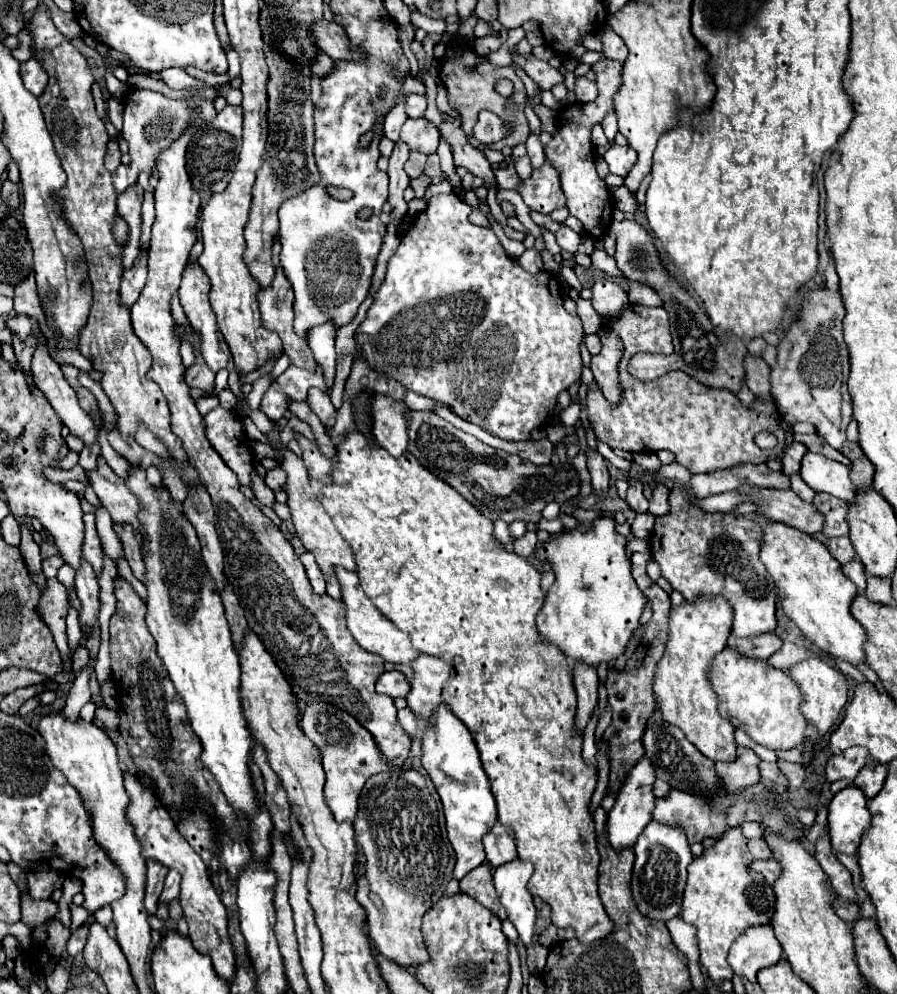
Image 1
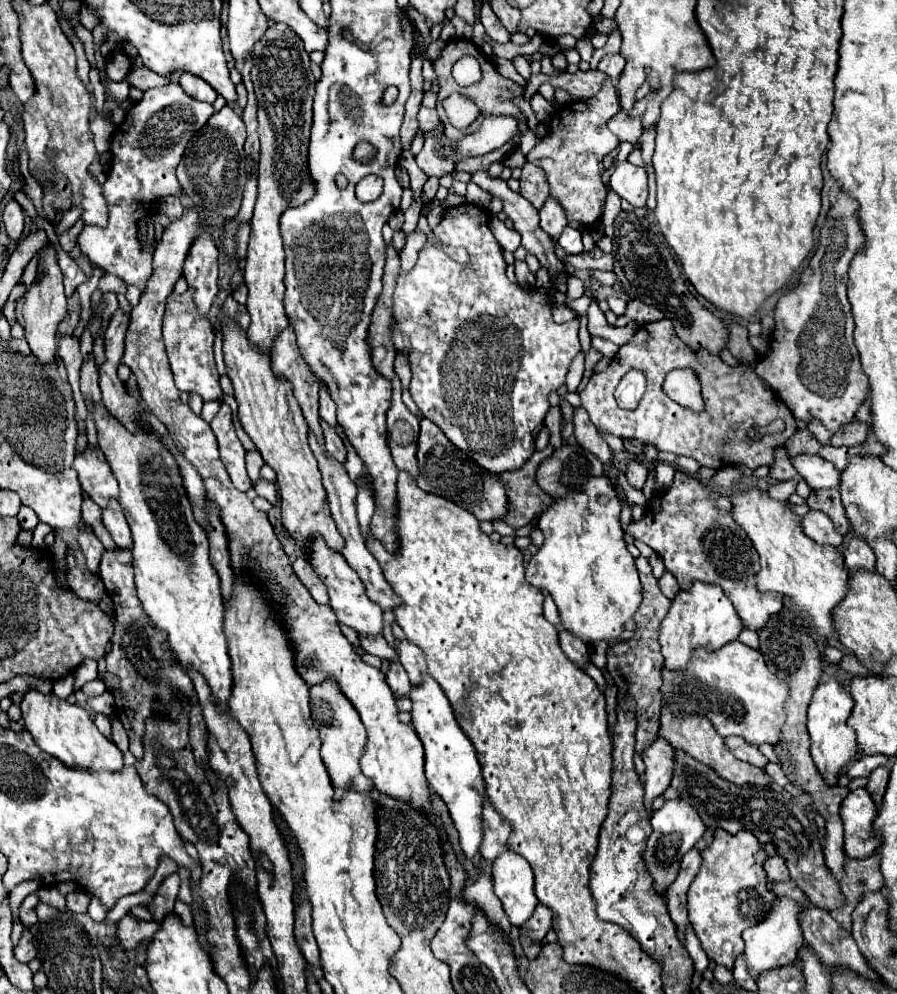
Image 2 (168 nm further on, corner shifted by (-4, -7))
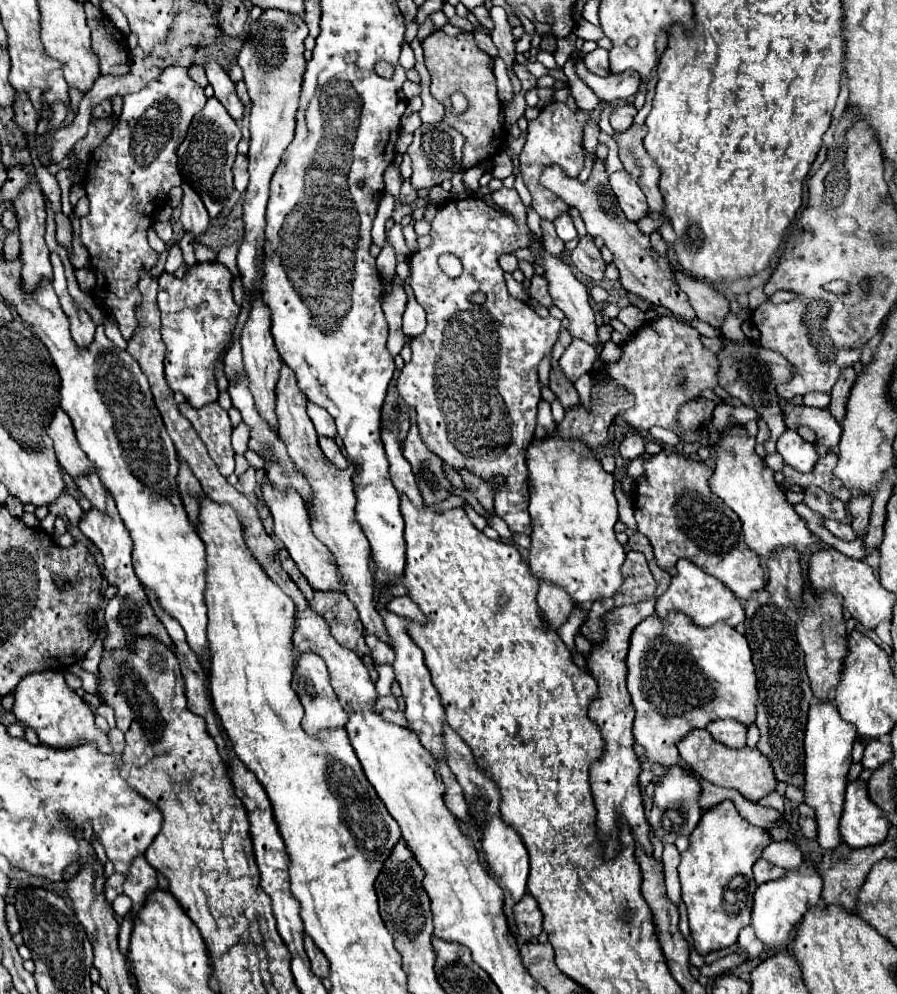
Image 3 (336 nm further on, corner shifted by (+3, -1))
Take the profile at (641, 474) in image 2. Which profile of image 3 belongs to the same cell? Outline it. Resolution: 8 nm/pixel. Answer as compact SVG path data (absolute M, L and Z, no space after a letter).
M629 430L625 434L625 438L623 438L623 442L619 444L619 450L621 450L623 458L637 458L637 456L641 456L645 452L645 438L643 438L643 434Z

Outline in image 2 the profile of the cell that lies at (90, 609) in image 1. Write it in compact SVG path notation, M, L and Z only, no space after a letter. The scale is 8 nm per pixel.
M80 530L80 534L78 534L78 544L86 556L86 562L84 562L86 572L98 576L98 566L100 566L102 554L104 554L104 546L92 532L84 532L84 530Z

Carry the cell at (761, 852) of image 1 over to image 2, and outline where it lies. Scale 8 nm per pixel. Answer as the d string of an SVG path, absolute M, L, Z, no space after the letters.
M778 854L768 856L768 858L764 860L764 870L766 870L770 882L778 882L778 880L788 880L788 878L790 878L790 876L788 876L788 868L786 868L786 864L784 864L784 858L780 858Z

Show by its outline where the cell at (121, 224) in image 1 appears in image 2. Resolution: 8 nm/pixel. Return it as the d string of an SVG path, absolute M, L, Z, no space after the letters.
M178 84L150 88L144 92L142 100L130 106L126 120L116 128L118 136L112 136L110 142L114 160L102 188L110 208L108 226L84 226L78 236L78 246L90 262L122 278L126 284L140 288L146 286L152 274L152 256L142 252L142 244L136 236L138 222L154 212L154 204L150 204L152 200L160 200L168 194L180 194L182 188L176 180L176 166L190 138L208 122L212 114L212 104L190 98Z

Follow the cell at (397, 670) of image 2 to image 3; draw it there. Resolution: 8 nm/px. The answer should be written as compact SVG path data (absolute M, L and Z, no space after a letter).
M365 632L365 640L367 640L367 646L371 648L371 654L373 654L373 662L375 664L391 664L395 652L393 652L393 648L389 648L387 642L379 640L377 636L373 636L369 632Z

